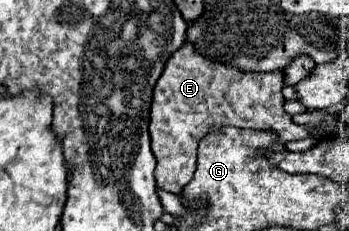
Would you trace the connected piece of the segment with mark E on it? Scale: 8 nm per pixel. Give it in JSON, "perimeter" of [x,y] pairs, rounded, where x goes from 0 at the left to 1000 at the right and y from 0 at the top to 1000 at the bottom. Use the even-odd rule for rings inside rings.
{"perimeter":[[[524,190],[513,225],[501,225],[484,260],[479,286],[444,364],[444,407],[438,407],[438,450],[433,450],[433,528],[427,528],[427,580],[433,580],[433,649],[450,684],[450,727],[444,727],[444,779],[450,805],[513,840],[524,805],[553,771],[559,745],[559,684],[564,684],[564,623],[570,606],[616,545],[679,545],[679,554],[731,554],[731,563],[788,563],[799,580],[799,623],[782,641],[782,658],[811,649],[817,615],[834,606],[868,606],[914,580],[891,580],[885,545],[857,545],[834,519],[834,502],[811,476],[811,329],[805,312],[765,312],[765,320],[696,320],[662,286],[605,286],[587,251],[570,251],[547,199]]]}

